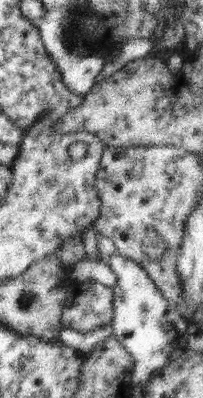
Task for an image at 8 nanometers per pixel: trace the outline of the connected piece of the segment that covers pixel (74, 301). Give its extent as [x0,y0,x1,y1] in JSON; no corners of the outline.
[62,282,114,332]

